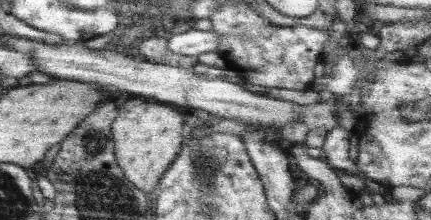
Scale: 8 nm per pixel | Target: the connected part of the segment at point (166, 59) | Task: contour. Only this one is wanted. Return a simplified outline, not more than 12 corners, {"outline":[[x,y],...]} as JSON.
{"outline":[[145,37],[139,55],[151,63],[195,69],[197,57],[173,55],[169,39]]}

